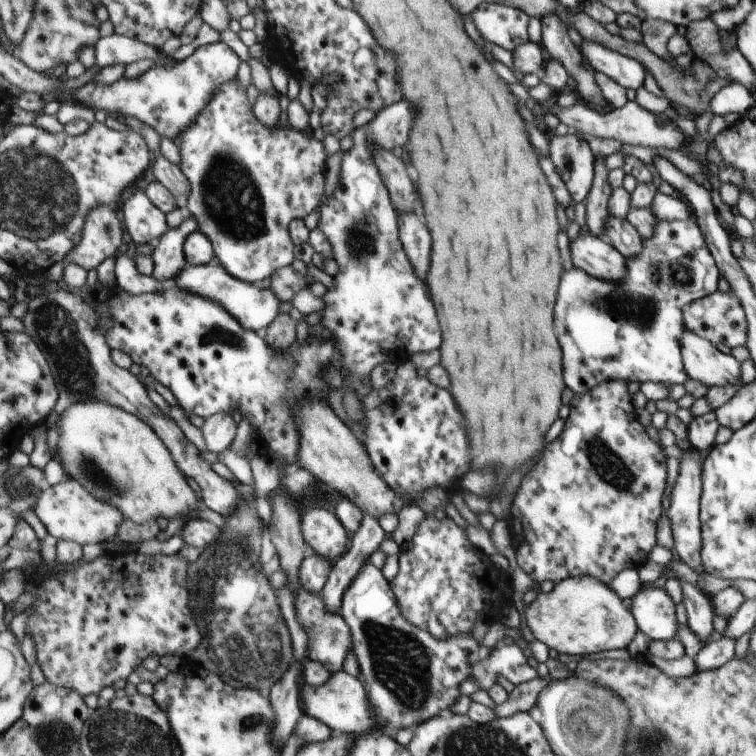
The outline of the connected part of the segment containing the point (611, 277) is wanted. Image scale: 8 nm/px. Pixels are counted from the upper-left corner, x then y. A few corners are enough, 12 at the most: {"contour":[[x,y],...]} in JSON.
{"contour":[[580,234],[571,262],[601,281],[620,282],[626,259],[603,237]]}

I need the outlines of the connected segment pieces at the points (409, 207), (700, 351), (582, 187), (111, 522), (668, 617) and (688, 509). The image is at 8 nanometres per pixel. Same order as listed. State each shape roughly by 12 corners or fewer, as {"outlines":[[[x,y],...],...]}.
{"outlines":[[[374,147],[373,161],[397,212],[413,212],[417,192],[400,158]],[[688,329],[688,379],[709,388],[740,381],[739,362]],[[569,130],[549,136],[549,159],[574,203],[594,176],[594,155]],[[63,479],[40,495],[35,513],[57,540],[117,540],[125,517]],[[645,584],[630,611],[647,640],[673,639],[679,626],[663,588]],[[677,451],[679,471],[666,516],[680,561],[699,560],[699,494],[703,463]]]}

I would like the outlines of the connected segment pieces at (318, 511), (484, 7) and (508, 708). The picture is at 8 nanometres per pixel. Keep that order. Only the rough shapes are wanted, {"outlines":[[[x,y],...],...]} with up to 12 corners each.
{"outlines":[[[325,508],[300,518],[303,541],[329,562],[347,546],[345,527]],[[507,4],[471,12],[477,32],[512,53],[527,42],[527,16]],[[539,678],[515,685],[492,710],[496,718],[527,713],[547,684]]]}

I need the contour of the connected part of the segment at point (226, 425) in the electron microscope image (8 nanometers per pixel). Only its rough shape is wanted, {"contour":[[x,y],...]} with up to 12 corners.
{"contour":[[226,413],[203,420],[202,449],[220,453],[235,440],[235,422]]}

